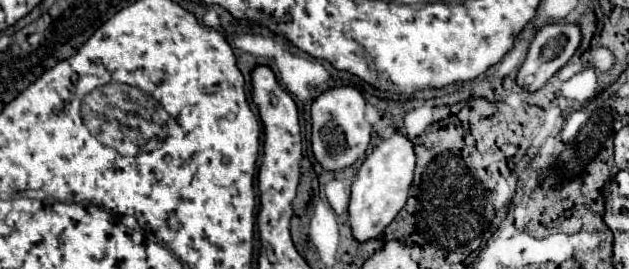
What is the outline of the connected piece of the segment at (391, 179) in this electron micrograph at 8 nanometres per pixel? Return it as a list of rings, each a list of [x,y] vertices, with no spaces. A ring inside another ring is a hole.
[[[398,131],[382,139],[382,143],[378,143],[378,147],[364,159],[352,183],[352,197],[348,207],[348,221],[352,227],[352,237],[356,241],[364,243],[380,237],[382,231],[392,223],[392,219],[406,203],[414,175],[414,165],[416,165],[416,157],[412,143],[408,137],[404,137]]]

